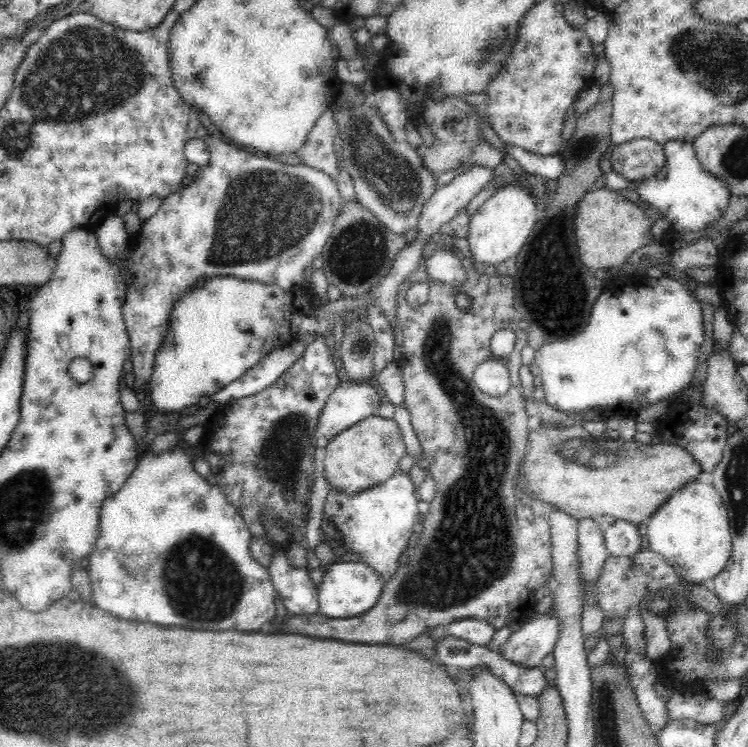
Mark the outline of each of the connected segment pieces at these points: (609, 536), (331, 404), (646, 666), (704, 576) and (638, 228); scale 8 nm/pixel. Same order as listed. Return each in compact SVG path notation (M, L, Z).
M616 519L603 533L610 555L628 558L635 556L641 550L642 539L634 523Z
M347 380L347 383L340 384L334 389L334 392L328 397L324 410L320 414L320 424L318 424L318 430L316 430L316 447L321 451L326 449L328 442L332 441L334 436L340 434L344 430L350 429L352 426L370 418L372 415L376 415L380 409L380 395L376 389L375 382L365 381L356 382Z
M628 650L623 665L626 669L626 685L632 690L636 705L652 728L660 729L660 726L668 722L668 715L666 703L660 699L654 687L658 681L656 663Z
M699 479L682 486L646 520L649 548L676 571L695 584L710 583L724 568L732 551L732 535L725 504L712 484Z
M606 189L591 190L576 204L574 225L574 245L580 261L593 270L609 270L624 265L628 256L645 244L650 244L652 223L646 212L635 206L617 191Z

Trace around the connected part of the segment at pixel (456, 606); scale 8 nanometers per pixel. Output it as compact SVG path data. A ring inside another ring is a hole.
M436 236L434 241L428 248L424 249L423 258L426 259L430 256L430 253L438 249L444 249L445 251L450 251L454 253L462 267L466 272L466 280L460 284L460 286L450 286L449 284L443 284L443 282L433 280L429 278L427 269L424 266L424 263L420 263L420 266L417 268L417 271L409 278L409 281L406 281L399 288L399 295L397 296L398 301L398 312L397 318L400 326L400 330L403 336L403 353L398 359L397 364L402 368L403 374L403 385L405 390L405 406L408 409L410 414L410 423L412 423L412 428L416 433L418 441L420 441L420 446L424 449L428 462L430 463L430 472L433 480L436 484L436 494L435 498L429 503L429 513L424 516L422 519L423 530L419 531L417 538L417 546L411 552L414 553L413 556L407 555L404 562L401 564L400 568L391 576L390 580L384 581L382 592L376 601L376 604L354 618L343 618L343 619L333 619L328 618L320 614L320 612L314 612L314 614L286 614L282 620L270 620L266 630L278 632L278 633L292 633L292 634L301 634L307 637L312 637L315 639L332 639L332 640L341 640L342 642L348 643L362 643L362 644L394 644L401 645L406 640L412 640L418 634L422 634L424 630L431 630L434 626L438 624L443 624L447 626L449 623L462 618L472 618L472 619L481 619L488 620L488 625L490 625L494 630L498 630L503 626L508 626L510 621L520 621L525 620L526 616L534 610L535 601L533 599L534 593L538 590L539 587L548 585L550 582L550 570L553 568L552 563L552 543L551 543L551 528L549 525L549 520L546 514L546 505L532 499L527 494L523 494L521 490L516 490L518 480L518 468L520 468L520 462L526 455L528 450L527 437L529 428L527 426L527 413L524 409L524 396L526 395L526 390L522 387L519 379L519 368L523 365L521 361L521 352L524 346L526 347L528 340L528 333L518 327L517 321L517 312L515 309L515 288L512 273L501 273L494 276L488 276L485 274L479 274L475 271L475 267L469 262L469 258L464 256L464 253L460 252L460 249L456 246L448 245L448 242L452 242L452 236ZM425 282L428 284L428 296L426 302L421 306L412 308L410 304L406 301L406 292L416 283ZM456 294L468 294L472 298L473 306L472 309L468 312L460 311L456 307ZM510 328L512 332L517 336L516 350L510 352L506 358L500 358L500 361L506 365L506 368L509 372L509 377L511 378L510 392L508 394L503 394L502 396L490 396L489 394L484 394L473 382L473 372L481 362L486 360L495 360L492 350L490 350L490 338L495 332L499 330Z

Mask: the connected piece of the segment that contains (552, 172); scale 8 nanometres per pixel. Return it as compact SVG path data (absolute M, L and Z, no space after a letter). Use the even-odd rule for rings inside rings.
M506 145L505 147L506 152L513 156L514 160L518 160L526 174L535 174L556 180L564 172L565 160L562 160L559 153L542 156L516 146Z

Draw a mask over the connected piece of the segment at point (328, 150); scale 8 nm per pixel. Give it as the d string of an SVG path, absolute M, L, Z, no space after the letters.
M332 109L326 110L312 127L304 146L295 152L304 164L316 170L329 174L332 178L338 178L336 167L335 146L338 139L338 125Z

